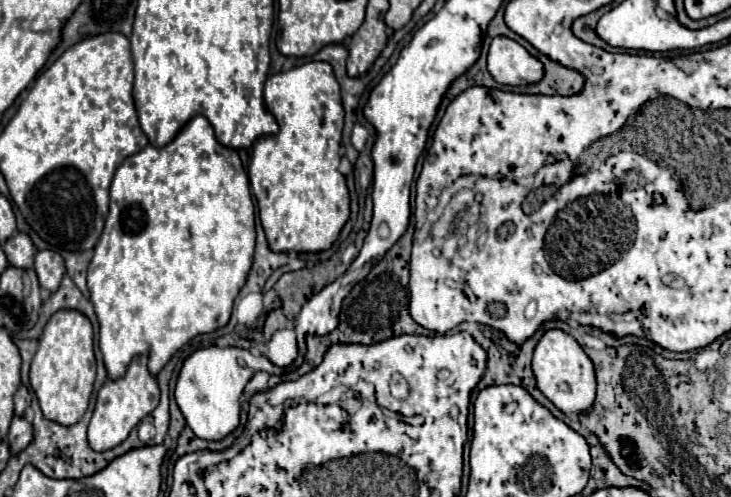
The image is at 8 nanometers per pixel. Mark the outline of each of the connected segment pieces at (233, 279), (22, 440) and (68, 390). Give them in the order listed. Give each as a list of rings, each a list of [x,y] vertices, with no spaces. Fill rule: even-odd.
[[[203,115],[193,117],[177,133],[177,137],[169,145],[165,145],[161,149],[147,145],[143,151],[127,157],[111,181],[109,215],[105,219],[105,229],[95,245],[95,253],[89,263],[89,271],[87,271],[87,287],[91,293],[89,299],[91,299],[91,303],[95,307],[95,315],[99,319],[99,349],[103,353],[103,361],[105,361],[105,369],[107,369],[109,379],[119,379],[121,375],[125,375],[131,359],[137,355],[149,357],[149,373],[153,377],[157,377],[159,371],[169,363],[169,359],[189,339],[203,335],[203,333],[211,333],[219,327],[225,327],[231,317],[233,301],[247,281],[247,273],[253,263],[253,251],[255,251],[255,207],[253,207],[253,199],[251,199],[251,191],[249,191],[249,179],[241,167],[237,151],[219,145],[219,141],[215,139],[213,127],[209,125],[209,121]]]
[[[15,417],[7,435],[7,445],[11,455],[19,455],[33,439],[33,427],[25,421],[25,417]]]
[[[57,311],[39,337],[39,349],[31,361],[31,387],[45,419],[59,425],[75,425],[87,411],[95,381],[93,327],[79,311]]]

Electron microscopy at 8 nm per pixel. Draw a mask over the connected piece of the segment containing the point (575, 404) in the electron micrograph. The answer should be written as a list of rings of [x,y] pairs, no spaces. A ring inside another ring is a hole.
[[[551,329],[547,331],[535,347],[533,353],[533,373],[537,379],[539,391],[563,413],[587,413],[593,409],[595,401],[595,371],[591,359],[583,353],[579,343],[565,331]]]

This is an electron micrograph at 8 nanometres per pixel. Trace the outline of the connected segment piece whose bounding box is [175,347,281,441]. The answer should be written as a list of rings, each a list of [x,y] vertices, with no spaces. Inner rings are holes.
[[[207,347],[195,351],[185,363],[177,379],[175,399],[185,415],[187,425],[191,431],[201,439],[221,441],[239,425],[239,397],[249,383],[249,379],[255,375],[255,371],[267,371],[271,375],[279,375],[281,369],[275,367],[267,357],[255,357],[247,349],[237,347]]]

